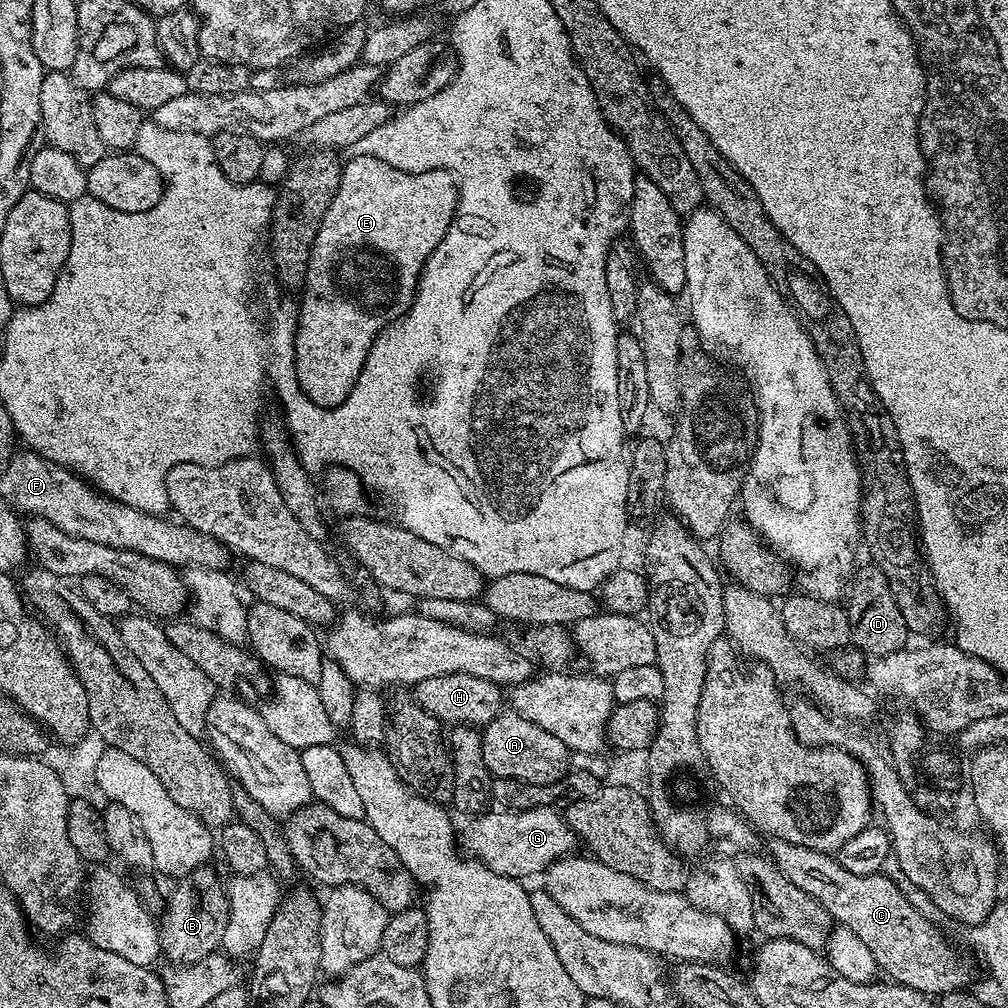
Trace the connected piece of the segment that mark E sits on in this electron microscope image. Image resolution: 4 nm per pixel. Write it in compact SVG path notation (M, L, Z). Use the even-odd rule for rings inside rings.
M353 155L351 159L349 164L347 162L343 165L341 184L321 220L321 224L316 228L316 237L308 255L308 269L302 285L304 301L302 299L299 301L296 317L296 373L298 374L298 382L302 386L306 398L310 398L310 402L323 408L336 408L348 397L350 390L354 390L354 382L358 382L358 374L362 374L362 366L366 362L370 346L376 341L378 334L410 310L416 297L416 287L420 285L420 275L424 264L430 258L430 254L434 254L434 250L447 234L448 228L452 225L452 219L456 216L460 201L459 183L456 177L444 168L435 168L425 172L407 172L390 166L390 162L382 162L379 156Z

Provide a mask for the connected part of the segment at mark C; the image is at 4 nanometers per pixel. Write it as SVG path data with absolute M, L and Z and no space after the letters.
M775 838L767 841L767 855L798 886L798 890L806 890L810 898L831 914L833 921L846 930L854 930L858 938L874 954L874 962L881 973L884 972L889 981L906 986L910 990L918 990L923 996L939 998L946 992L964 990L972 980L972 964L964 956L959 956L948 945L948 940L908 901L908 896L899 888L897 881L883 874L853 874L840 864L835 855L818 850L810 850L806 846L794 846L794 842L786 842Z

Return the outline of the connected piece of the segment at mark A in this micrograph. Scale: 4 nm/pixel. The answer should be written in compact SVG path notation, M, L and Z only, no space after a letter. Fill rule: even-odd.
M511 710L500 711L490 723L482 728L482 758L486 758L486 766L493 777L502 780L518 780L522 784L552 784L556 780L561 780L569 771L568 756L570 750L554 734L549 734L547 730L542 730L542 726L534 726L522 714Z

